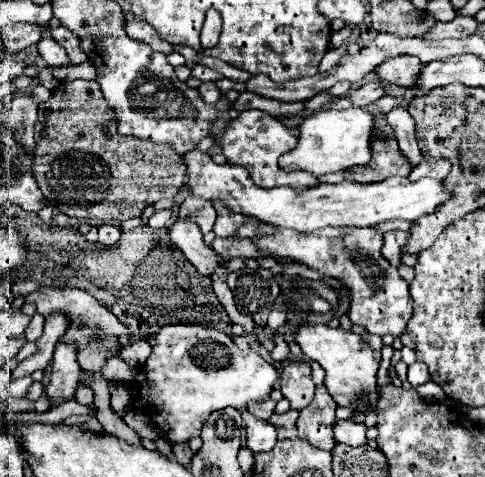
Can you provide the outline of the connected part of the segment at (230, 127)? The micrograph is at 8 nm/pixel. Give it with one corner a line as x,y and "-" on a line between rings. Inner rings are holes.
244,110
238,118
226,122
222,136
218,138
218,144
222,146
224,156
228,158
228,164
238,164
246,168
260,188
274,188
274,186
290,186
296,192
304,192
318,184
318,178
304,170
292,170
286,172
280,168
278,158
286,152
290,152
298,144
298,136
294,136
280,120
274,116
262,112
262,110

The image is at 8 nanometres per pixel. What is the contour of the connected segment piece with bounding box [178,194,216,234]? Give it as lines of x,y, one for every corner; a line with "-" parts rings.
188,196
182,204
180,204
180,212
178,212
180,218
190,218
194,220
200,230
206,234
212,230
214,226
214,220
216,220
216,210
212,206
212,202
206,202
206,200
200,200
200,196

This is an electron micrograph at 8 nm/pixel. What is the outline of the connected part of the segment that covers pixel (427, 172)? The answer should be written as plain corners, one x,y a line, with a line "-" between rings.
424,158
424,160
410,172
408,180
420,180
420,178
424,178
424,176
432,176
432,178
436,178
436,180
442,180
442,178
448,176
450,168
452,168
452,166
450,166
448,160
444,160
444,158
440,158
440,160
428,160
428,158

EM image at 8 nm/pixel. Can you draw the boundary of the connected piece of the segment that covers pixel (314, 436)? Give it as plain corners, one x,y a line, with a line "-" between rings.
318,386
316,398
300,412
298,418
298,432
300,438
306,440
308,444
324,450
332,450
334,438
332,438
332,424
336,422
336,402
328,394
326,386

